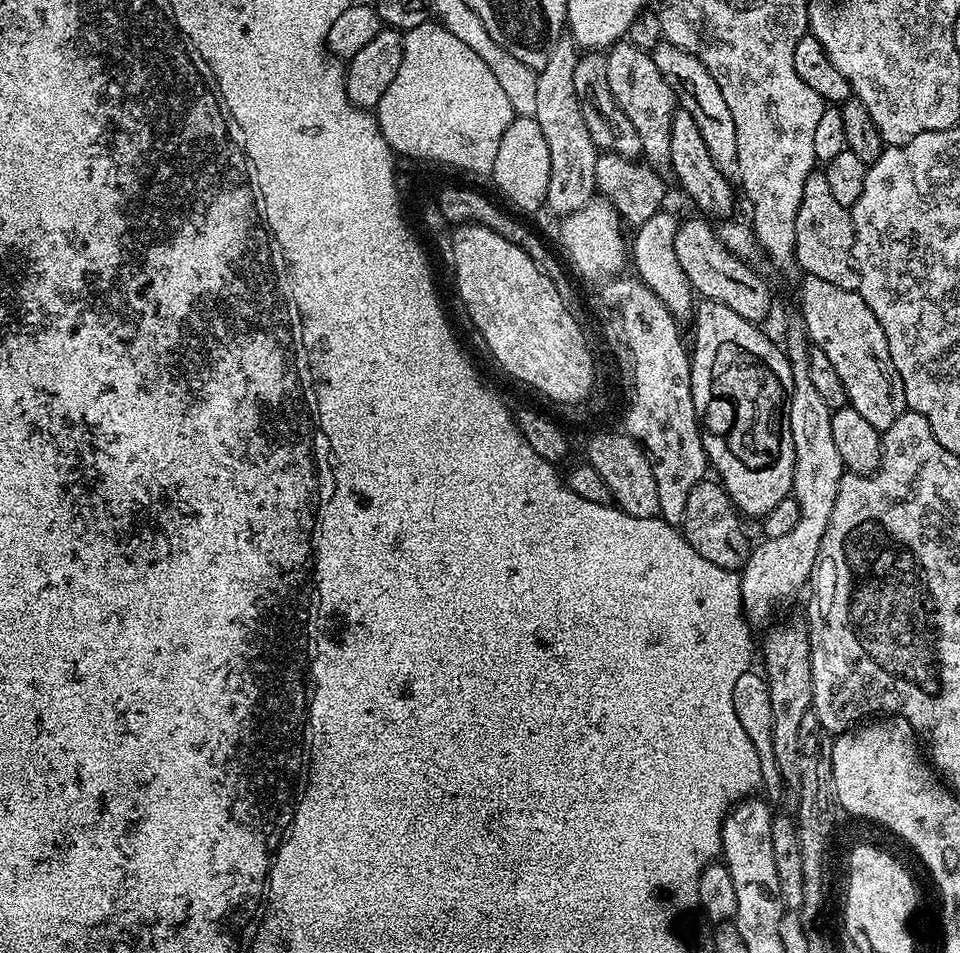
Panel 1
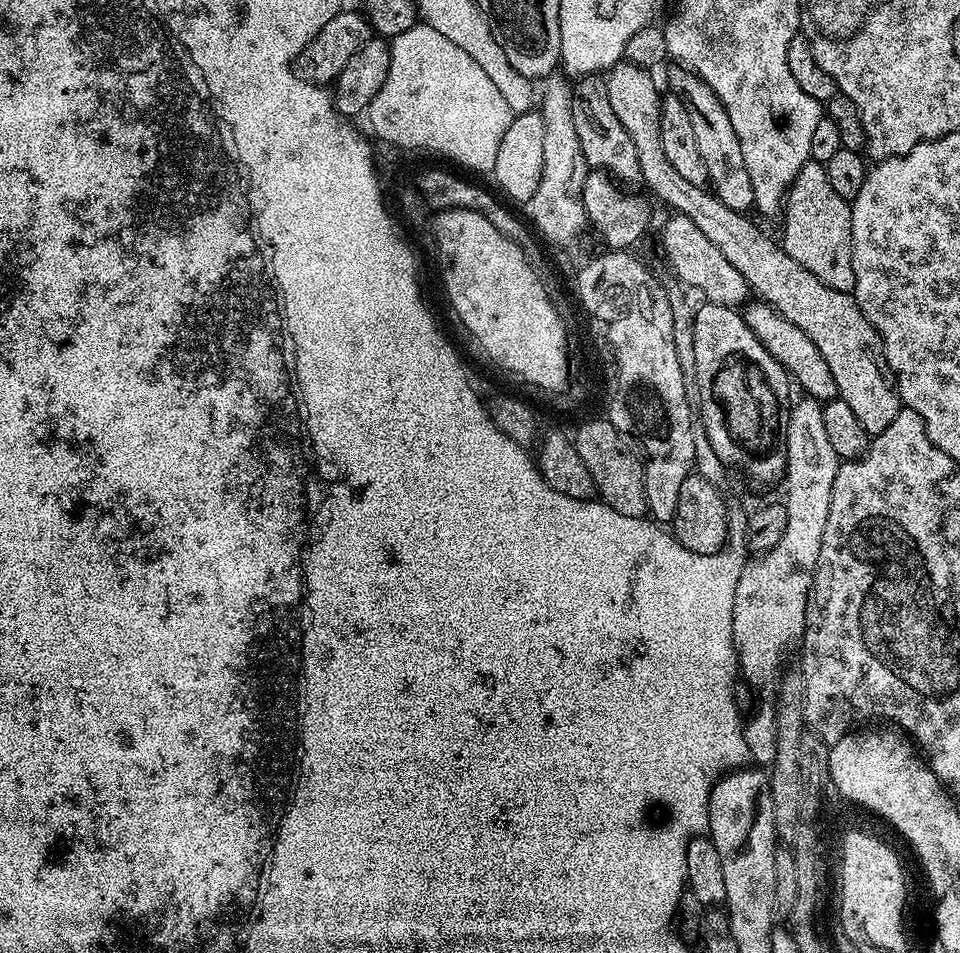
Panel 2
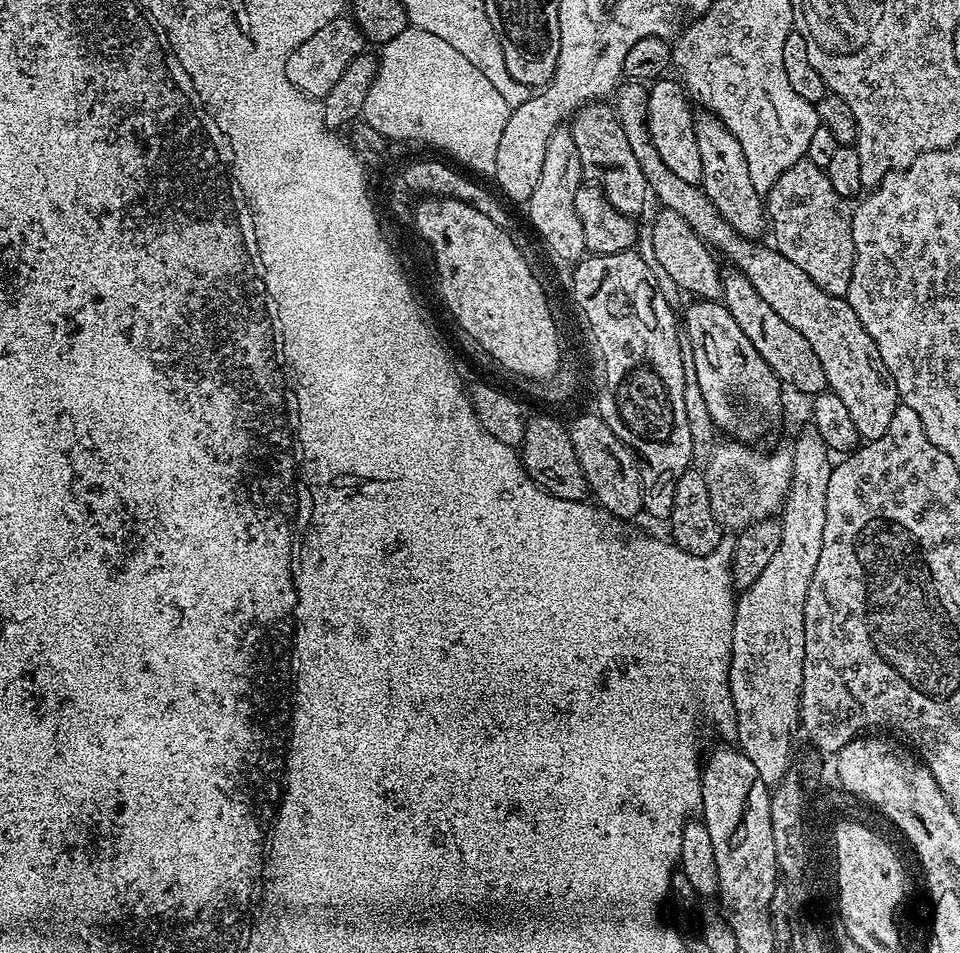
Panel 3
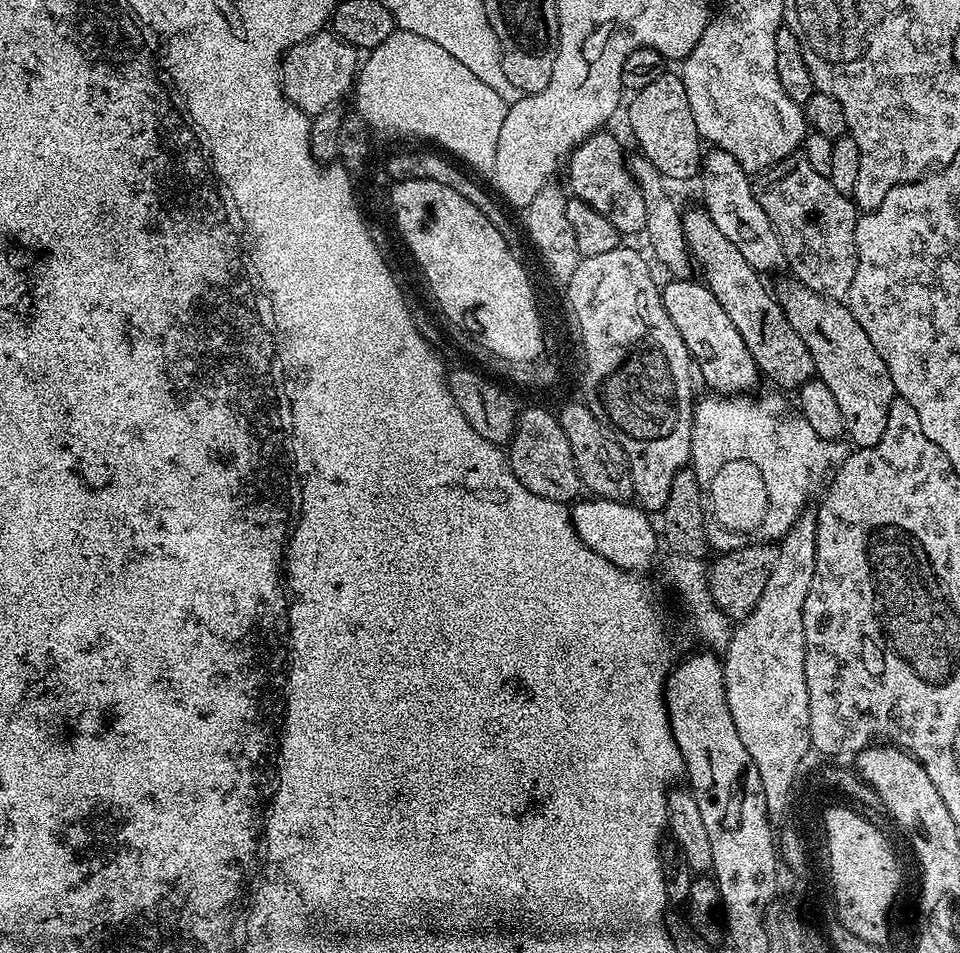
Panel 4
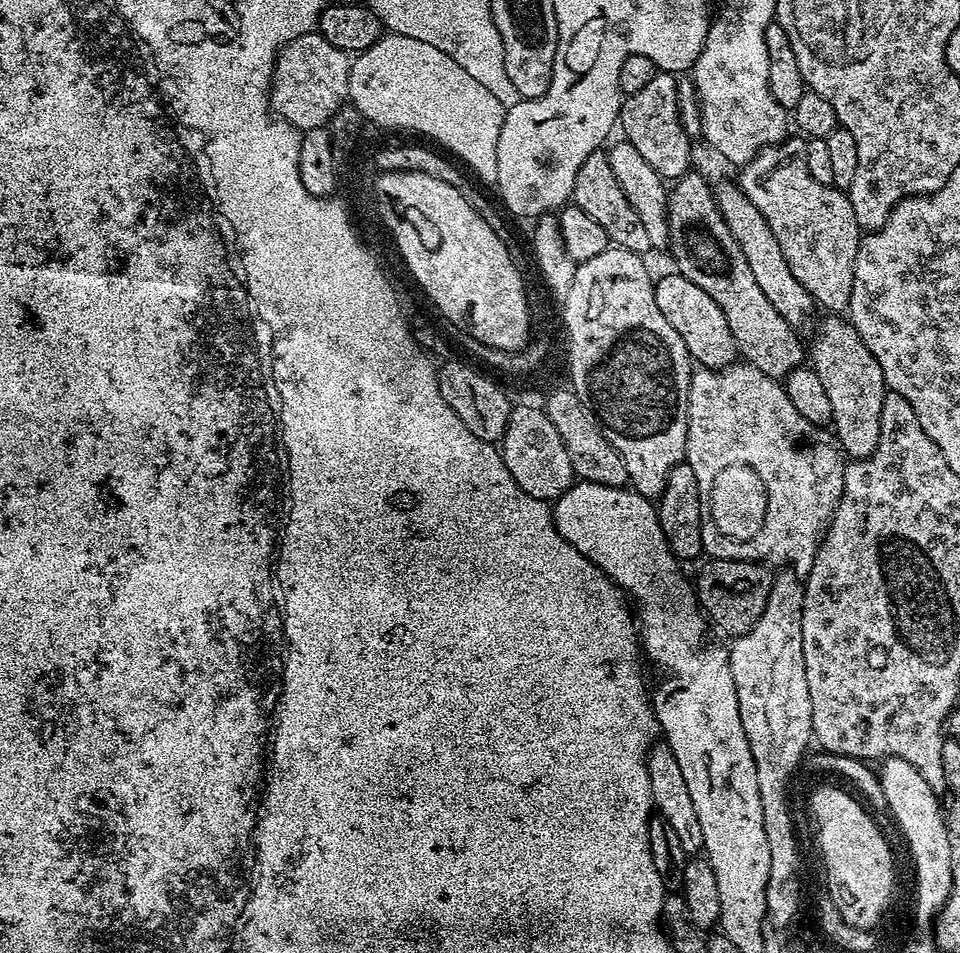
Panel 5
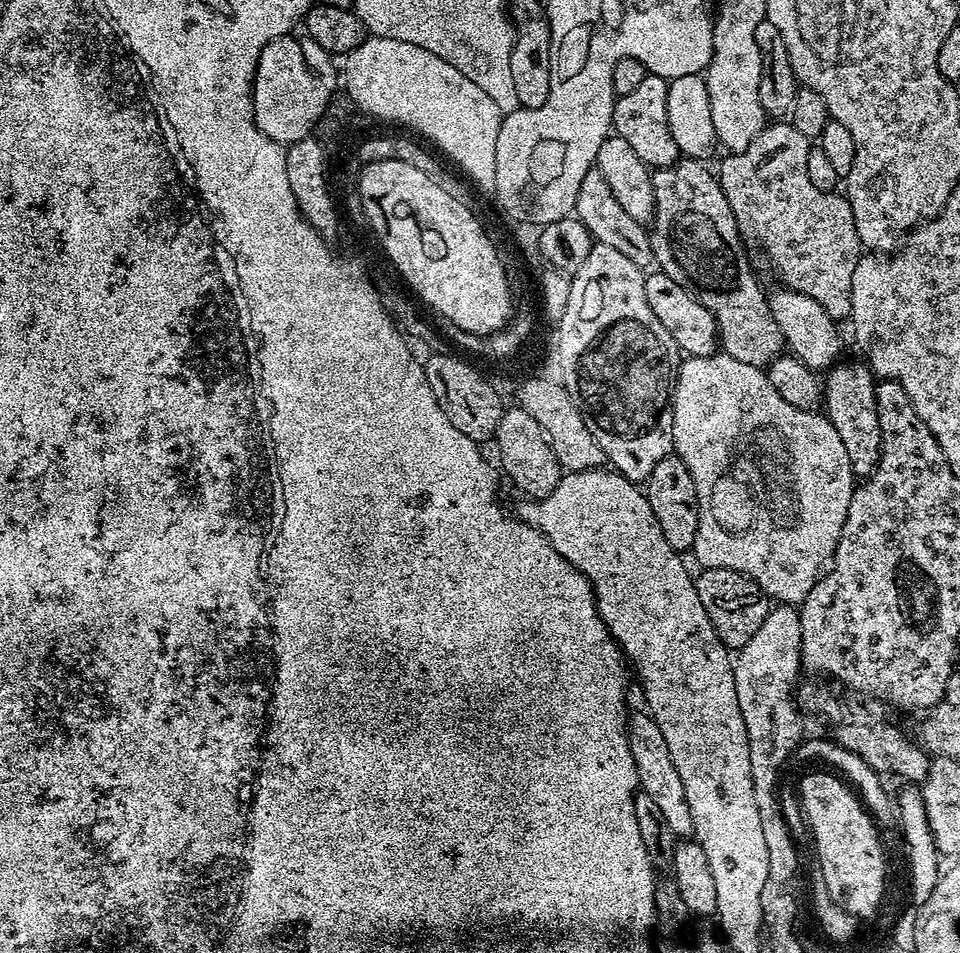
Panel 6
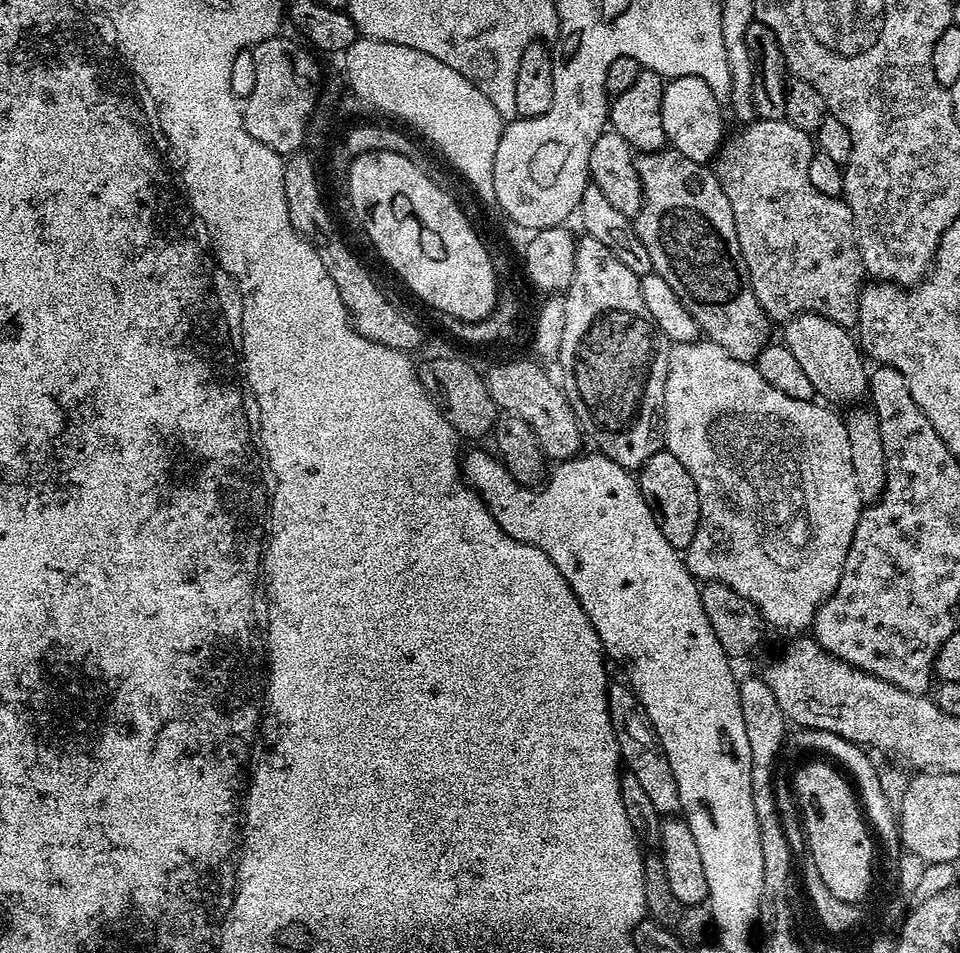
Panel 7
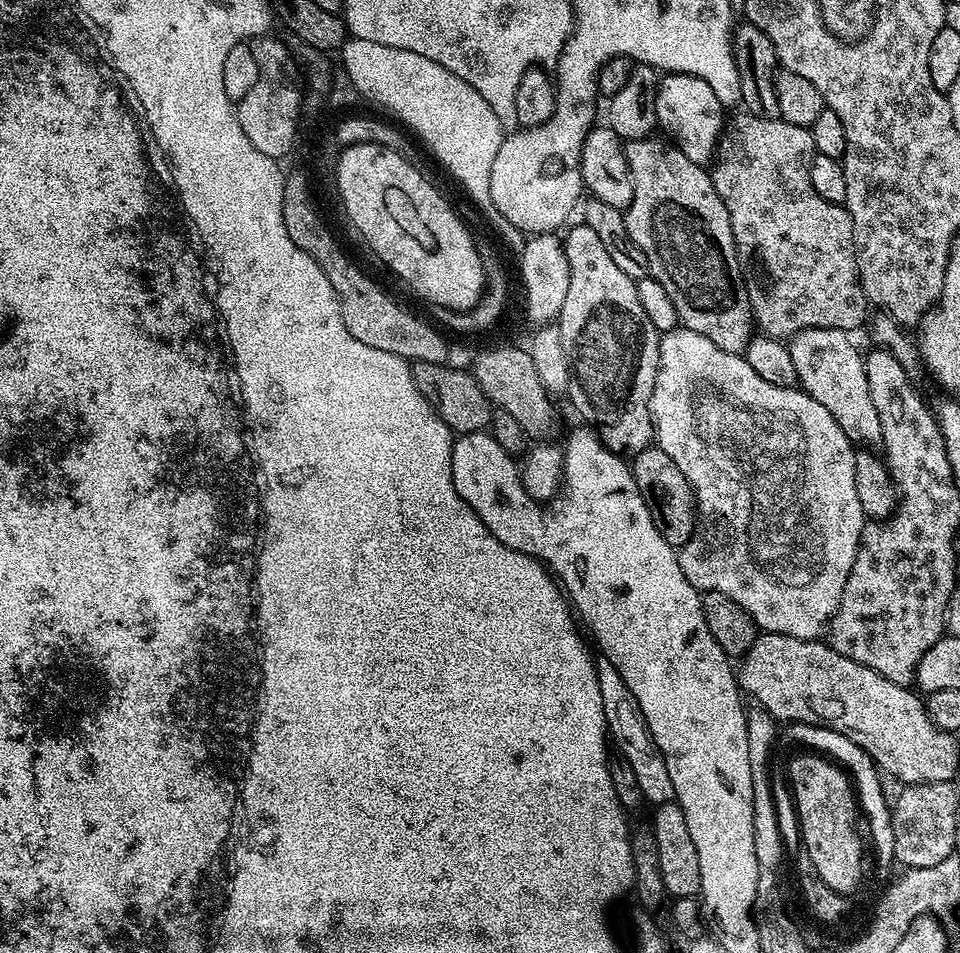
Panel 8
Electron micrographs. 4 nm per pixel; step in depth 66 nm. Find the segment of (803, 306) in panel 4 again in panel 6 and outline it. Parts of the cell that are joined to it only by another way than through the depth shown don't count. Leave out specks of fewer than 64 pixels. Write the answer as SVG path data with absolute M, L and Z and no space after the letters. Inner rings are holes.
M859 359L858 361L846 360L837 362L827 369L822 380L824 385L822 408L846 446L846 454L852 463L853 473L857 477L867 478L872 475L872 471L880 461L882 446L882 430L878 426L878 402L876 401L878 380L867 363Z

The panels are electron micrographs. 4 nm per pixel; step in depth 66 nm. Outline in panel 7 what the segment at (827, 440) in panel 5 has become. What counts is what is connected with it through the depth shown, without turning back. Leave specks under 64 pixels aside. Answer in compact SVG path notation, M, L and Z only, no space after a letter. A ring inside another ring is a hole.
M697 338L688 344L678 344L671 349L668 357L668 377L664 383L664 406L662 409L662 440L667 451L674 454L690 470L694 478L694 486L698 486L700 499L700 525L692 545L686 549L686 563L697 581L720 581L726 587L732 588L742 598L746 598L760 611L760 617L765 625L776 628L804 628L807 629L816 617L816 612L825 600L832 597L838 582L844 573L846 554L852 545L854 530L858 526L858 518L862 511L860 491L854 482L854 462L850 462L850 438L848 426L843 415L839 416L831 407L815 399L799 400L781 394L774 390L762 374L758 374L755 363L747 360L736 360L728 356L722 346L712 343L707 338ZM796 540L796 552L784 552Z

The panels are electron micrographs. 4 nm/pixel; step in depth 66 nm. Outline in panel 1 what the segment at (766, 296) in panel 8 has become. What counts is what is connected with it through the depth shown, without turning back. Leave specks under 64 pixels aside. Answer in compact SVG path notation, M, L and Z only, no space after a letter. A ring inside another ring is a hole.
M813 170L806 178L806 186L802 186L802 198L794 226L794 246L795 263L801 268L801 273L822 278L822 282L830 282L834 286L842 286L842 290L854 292L859 289L860 275L852 263L852 213L833 197L823 171Z

